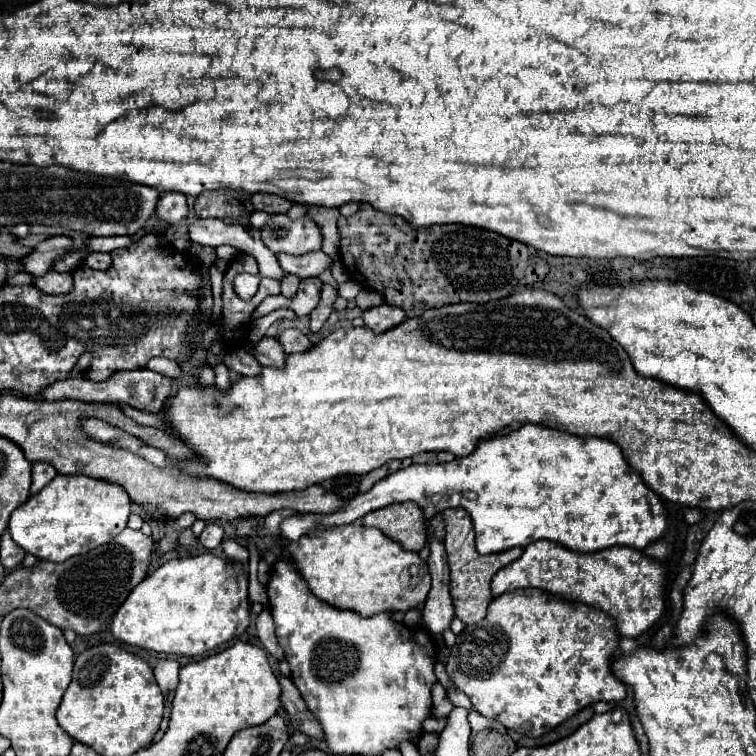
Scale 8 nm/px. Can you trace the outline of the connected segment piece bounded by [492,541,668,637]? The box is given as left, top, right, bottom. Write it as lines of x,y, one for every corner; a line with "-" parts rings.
534,541
524,549
524,555
518,561
502,567
494,575
492,593
494,597
498,597
506,591
526,587
550,591
570,601
602,609
604,613
614,617
620,635
638,637
650,625
654,625
666,611
664,603
666,575
668,575
666,561
652,559
640,549
616,545
596,553
574,553
558,543

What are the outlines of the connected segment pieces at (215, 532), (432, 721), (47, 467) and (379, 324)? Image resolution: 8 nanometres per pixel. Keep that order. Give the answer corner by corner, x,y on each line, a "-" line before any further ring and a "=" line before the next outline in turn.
208,523
208,525
204,527
204,531
202,531
202,535
200,535
198,539
200,539
200,543
202,543
206,549
214,549
214,547
220,545
222,537
224,537
222,527
220,527
218,523
=
430,715
430,717
422,723
422,733
436,733
436,735
440,735
440,733
442,733
442,729
446,727
446,719
448,719
448,717
438,719
438,717
=
34,463
34,475
32,475
32,493
38,493
52,477
56,477
58,471
50,463
=
378,305
372,309
366,309
362,315
366,327
370,327
374,333
384,333
396,325
400,325
406,319
404,309
392,307
392,305

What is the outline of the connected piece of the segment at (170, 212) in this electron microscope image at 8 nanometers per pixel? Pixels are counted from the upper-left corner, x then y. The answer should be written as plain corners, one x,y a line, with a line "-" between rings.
166,191
160,195
158,207
156,207
156,215
160,221
170,223
170,225
180,225
186,221
188,215
188,203
186,203
186,195
178,193
178,191

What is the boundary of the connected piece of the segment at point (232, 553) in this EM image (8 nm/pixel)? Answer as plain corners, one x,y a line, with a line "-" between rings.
224,539
224,541
222,541
222,551
224,551
228,557
236,559
236,561
248,561
248,551
246,551
240,543
236,543
236,541
232,541
232,539

